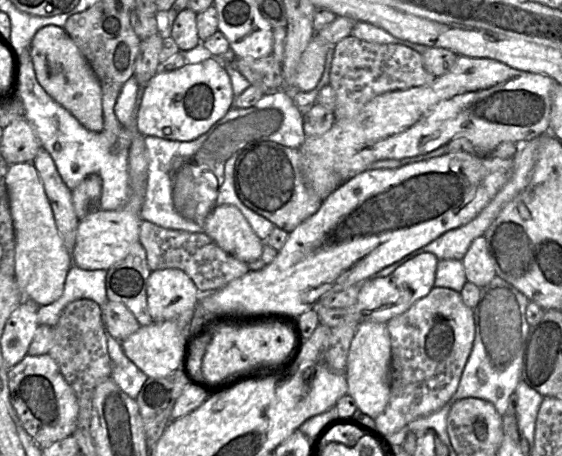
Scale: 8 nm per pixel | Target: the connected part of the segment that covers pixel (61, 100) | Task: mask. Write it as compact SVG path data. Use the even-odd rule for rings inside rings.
M45 26L31 44L36 78L43 89L90 132L103 131L102 90L100 82L74 41L63 27Z

